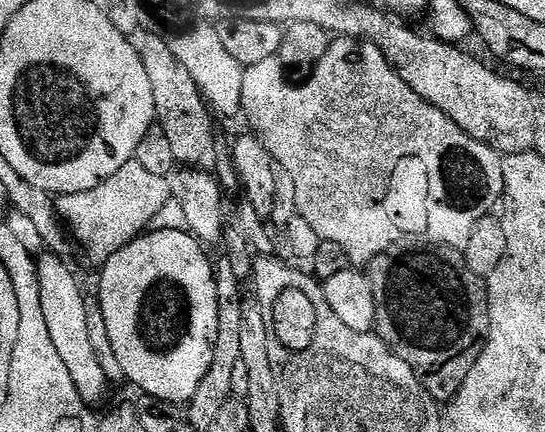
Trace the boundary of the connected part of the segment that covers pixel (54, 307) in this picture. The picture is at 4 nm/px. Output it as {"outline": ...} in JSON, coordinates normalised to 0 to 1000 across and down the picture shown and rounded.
{"outline":[[[112,593],[77,595],[68,609],[68,634],[75,657],[75,701],[79,727],[86,741],[88,766],[94,769],[95,794],[108,813],[116,843],[123,843],[123,861],[130,861],[130,880],[138,880],[138,898],[156,931],[176,935],[193,912],[193,900],[204,894],[200,873],[193,868],[189,843],[174,819],[174,803],[167,799],[165,764],[160,738],[167,734],[167,718],[156,701],[156,681],[134,637],[134,625],[117,606]]]}

